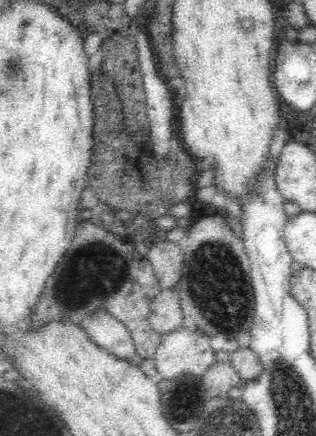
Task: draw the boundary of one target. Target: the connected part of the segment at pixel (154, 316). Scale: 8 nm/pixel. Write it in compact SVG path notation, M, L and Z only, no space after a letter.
M163 289L153 298L148 316L152 330L160 335L173 332L181 327L183 313L178 292Z

